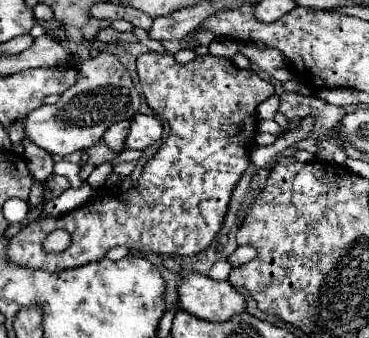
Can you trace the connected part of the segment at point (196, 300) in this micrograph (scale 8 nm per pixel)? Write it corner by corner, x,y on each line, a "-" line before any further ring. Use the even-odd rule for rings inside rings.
197,272
183,278
179,286
179,304
189,314
211,322
227,322
247,308
245,296
229,282
217,282

